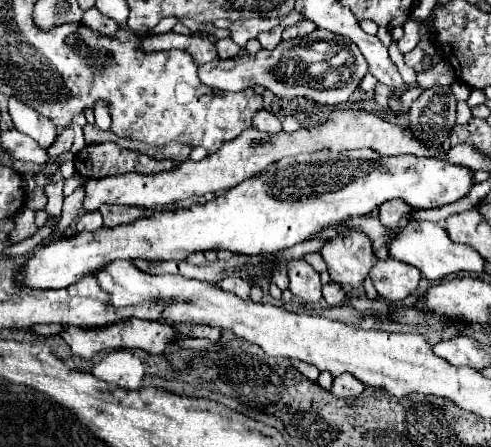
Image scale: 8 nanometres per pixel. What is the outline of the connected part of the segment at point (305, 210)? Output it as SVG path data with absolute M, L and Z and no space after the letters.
M356 149L352 153L330 153L318 151L298 157L284 157L282 161L268 167L260 177L246 179L242 185L226 191L220 197L204 205L192 205L188 209L160 211L152 217L142 217L132 223L124 223L112 229L98 229L94 233L82 231L72 237L56 237L46 245L36 249L36 255L30 257L22 271L18 273L18 283L32 289L66 289L72 283L80 281L86 275L98 273L102 267L116 259L148 259L148 261L182 261L196 251L230 251L242 255L272 255L296 243L310 239L324 227L334 227L352 217L368 215L382 203L390 199L402 199L412 209L432 209L448 203L456 203L474 187L474 177L468 167L452 165L434 157L378 157L368 149Z

